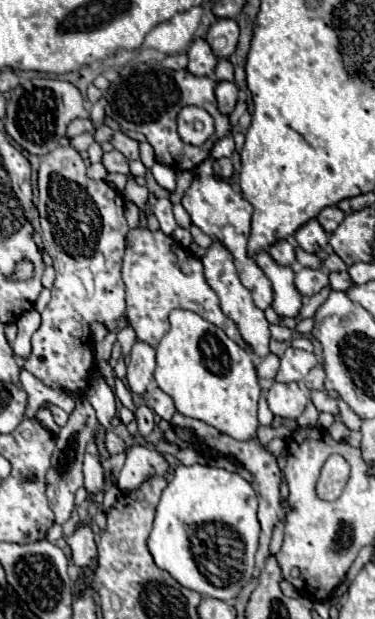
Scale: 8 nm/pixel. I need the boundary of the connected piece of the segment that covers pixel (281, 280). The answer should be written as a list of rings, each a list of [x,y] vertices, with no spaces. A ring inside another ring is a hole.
[[[261,251],[257,255],[259,255],[259,257],[255,257],[257,265],[265,271],[265,275],[273,283],[273,303],[271,303],[271,307],[279,315],[281,313],[283,315],[295,315],[295,311],[299,311],[303,295],[295,287],[293,269],[285,267],[285,265],[279,265],[267,251]],[[295,305],[297,305],[297,309],[295,309]]]

